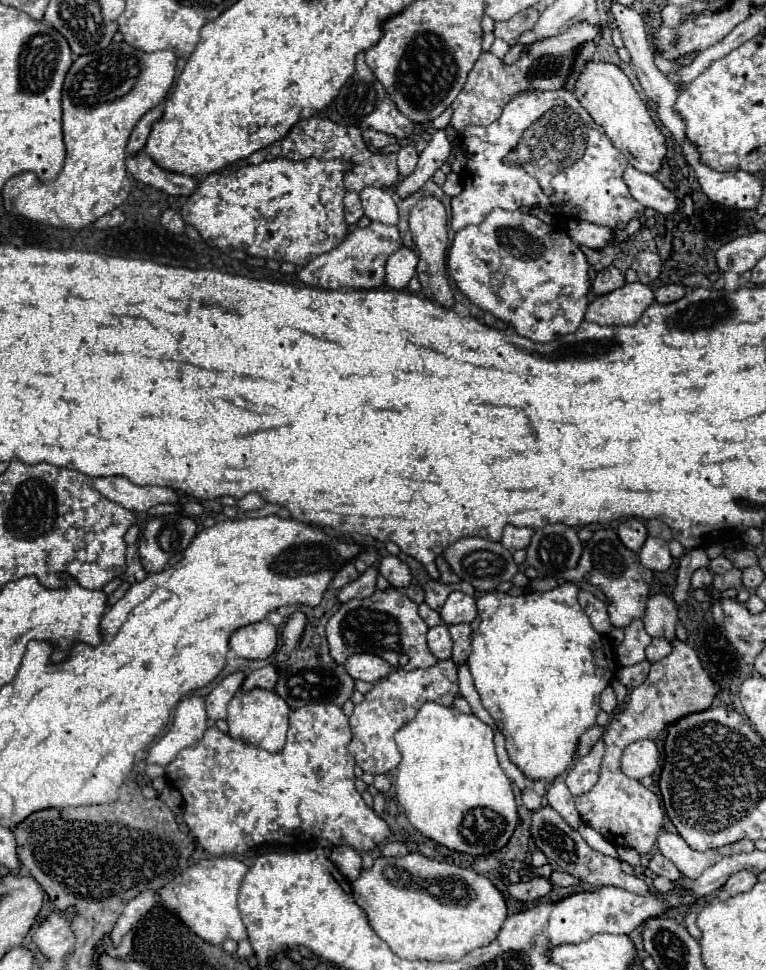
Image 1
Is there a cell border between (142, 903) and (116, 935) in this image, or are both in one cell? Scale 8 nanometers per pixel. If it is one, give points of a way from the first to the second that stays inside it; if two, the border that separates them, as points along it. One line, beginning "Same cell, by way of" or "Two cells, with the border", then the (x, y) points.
Same cell, by way of (130, 919)

